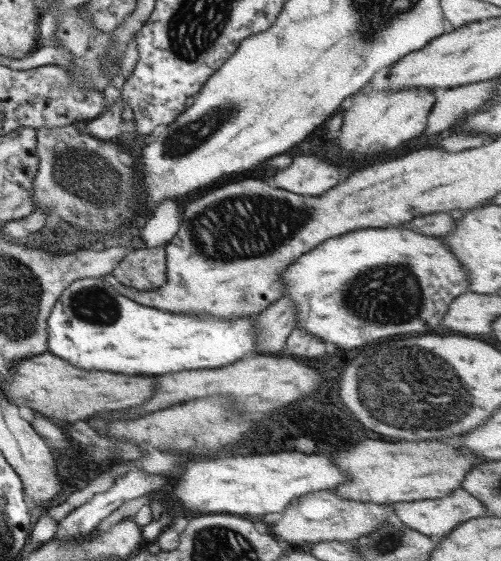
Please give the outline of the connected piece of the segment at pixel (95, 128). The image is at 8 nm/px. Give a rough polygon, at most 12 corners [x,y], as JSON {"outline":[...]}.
{"outline":[[124,102],[105,115],[86,121],[81,131],[91,138],[114,141],[133,128],[123,120]]}

